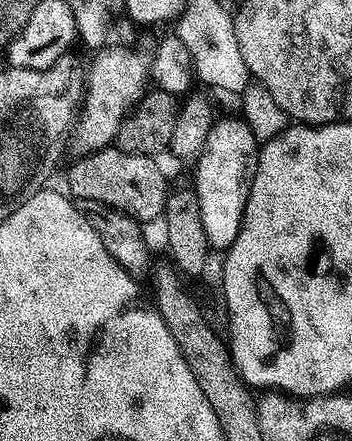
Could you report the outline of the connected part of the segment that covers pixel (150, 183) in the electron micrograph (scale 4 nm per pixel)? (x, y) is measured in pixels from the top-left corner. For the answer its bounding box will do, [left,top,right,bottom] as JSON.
[66,145,169,225]

